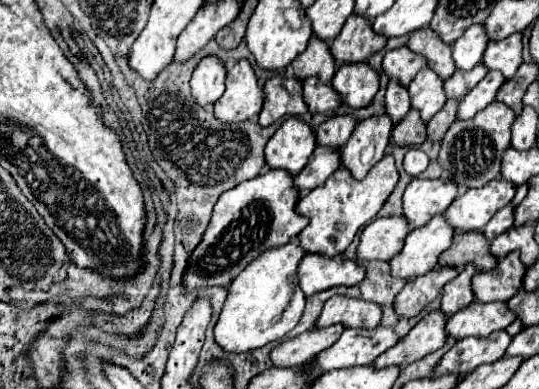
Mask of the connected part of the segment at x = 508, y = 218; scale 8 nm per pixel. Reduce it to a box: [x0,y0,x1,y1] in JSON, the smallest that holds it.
[484,204,514,242]

